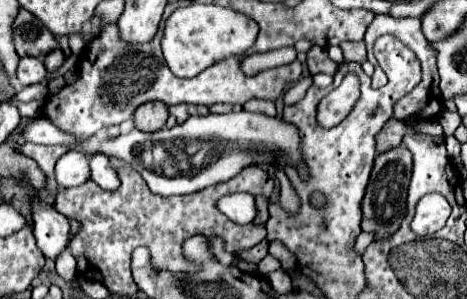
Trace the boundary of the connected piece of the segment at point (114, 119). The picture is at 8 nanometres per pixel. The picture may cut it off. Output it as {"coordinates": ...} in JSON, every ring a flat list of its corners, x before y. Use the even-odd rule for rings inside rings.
{"coordinates":[[116,23,108,25,86,53,88,57,84,57,78,65,80,75,76,83,66,85,56,95,50,95,42,107,46,119,56,123,56,127,60,127,62,131,76,135,78,139,88,139,102,127,120,125,122,121,130,119,134,111,146,101,162,101,166,105,192,103,206,107,214,103,244,105,252,97,276,101,282,95,284,87,299,80,303,70,303,65,296,60,292,65,268,69,254,77,246,77,240,71,241,56,233,56,214,63,192,79,180,79,174,77,172,71,168,71,158,39,146,45,122,45,122,41,118,39]]}

